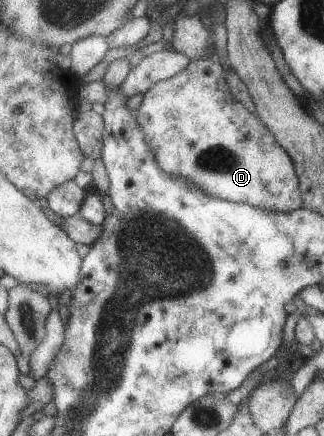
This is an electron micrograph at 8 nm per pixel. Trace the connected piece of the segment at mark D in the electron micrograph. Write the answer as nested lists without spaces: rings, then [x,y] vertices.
[[[219,58],[193,60],[178,76],[155,84],[138,110],[161,166],[175,178],[197,182],[211,196],[276,212],[303,209],[295,160],[270,127],[235,99]]]

